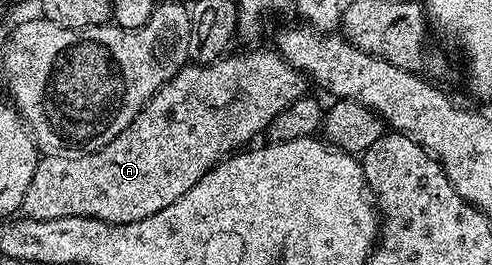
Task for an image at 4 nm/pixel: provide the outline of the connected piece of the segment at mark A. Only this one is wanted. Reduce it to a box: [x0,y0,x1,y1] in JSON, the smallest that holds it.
[21,49,307,223]

